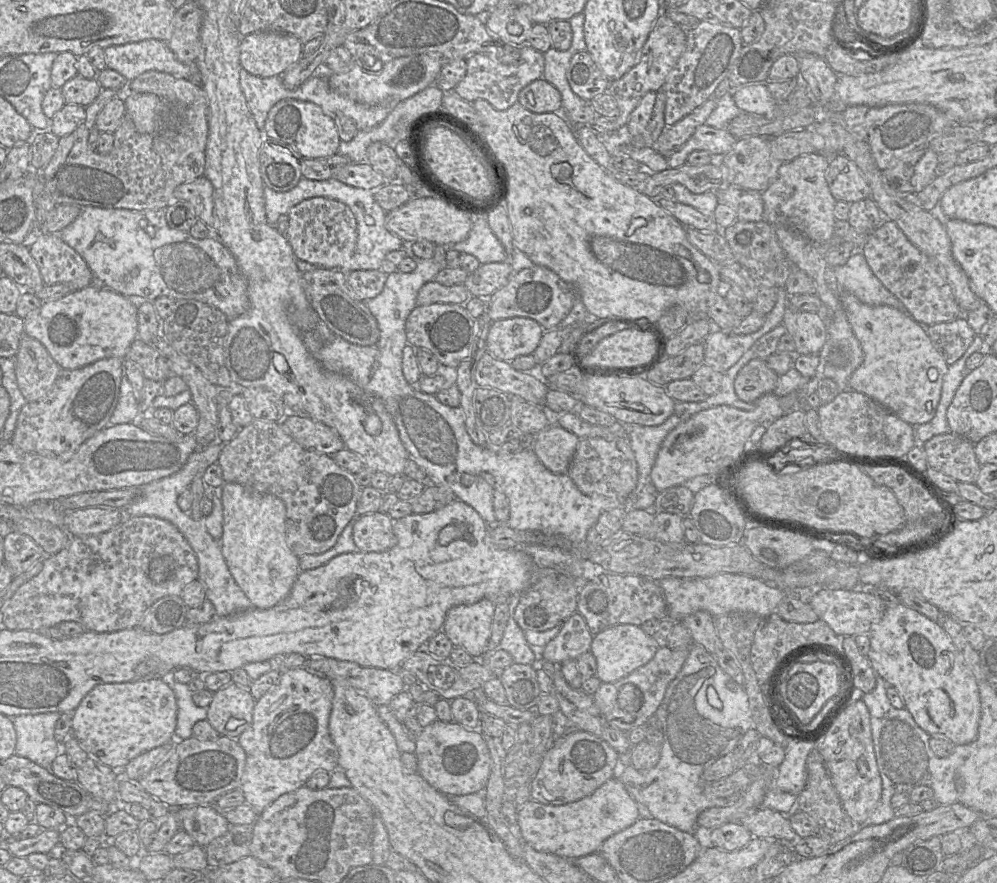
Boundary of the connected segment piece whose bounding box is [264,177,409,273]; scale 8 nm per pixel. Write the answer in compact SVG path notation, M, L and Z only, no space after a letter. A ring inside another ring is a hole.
M302 177L299 183L297 184L297 186L286 192L275 191L265 186L264 198L265 198L266 219L270 225L276 226L278 218L282 214L288 214L288 212L293 206L309 198L326 197L333 200L338 200L344 203L345 205L347 205L355 216L357 222L357 242L354 254L352 255L350 260L347 261L347 263L341 269L332 269L332 270L343 270L345 273L354 270L381 270L382 261L389 252L407 247L409 244L404 243L401 238L399 238L398 236L396 236L386 228L385 219L387 212L375 201L373 192L374 191L369 191L363 188L357 188L344 184L333 178L330 178L328 180L316 181Z

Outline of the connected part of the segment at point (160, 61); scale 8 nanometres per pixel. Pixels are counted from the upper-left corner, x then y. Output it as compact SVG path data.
M147 39L109 46L104 49L106 66L129 82L151 70L168 73L176 78L192 79L189 65L180 62L166 43Z

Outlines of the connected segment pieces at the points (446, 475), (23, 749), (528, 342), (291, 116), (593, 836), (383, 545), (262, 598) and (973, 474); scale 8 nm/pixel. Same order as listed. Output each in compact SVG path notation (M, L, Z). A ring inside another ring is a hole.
M416 259L417 267L410 273L395 271L387 274L383 290L374 298L362 300L375 317L380 337L378 342L372 346L359 346L352 344L334 334L320 319L311 331L304 334L304 343L307 349L318 359L321 365L328 371L347 376L353 380L366 393L371 394L382 401L386 410L391 415L400 439L408 453L408 458L417 463L427 474L428 485L449 488L455 499L460 500L476 510L488 525L496 523L493 509L493 492L500 490L505 494L509 502L509 518L507 525L519 531L539 531L545 535L558 535L567 538L573 544L583 544L588 531L597 522L599 516L608 510L624 507L626 511L651 509L657 498L657 492L650 482L650 474L655 463L658 451L665 437L695 414L717 406L731 406L744 411L752 411L756 408L756 402L746 403L739 399L735 393L734 381L739 371L751 360L766 360L770 355L777 352L779 340L782 335L788 333L783 324L773 328L771 331L759 338L744 355L723 374L723 384L720 390L707 396L700 402L676 402L673 414L658 426L626 426L627 439L634 453L637 463L637 485L626 500L616 500L605 496L590 496L582 493L573 483L568 473L554 474L547 470L535 455L533 450L522 450L513 456L500 456L496 449L491 446L481 447L476 445L469 437L464 421L464 412L460 406L450 407L442 404L435 395L420 391L409 384L402 372L403 348L408 344L405 324L412 310L417 306L416 299L418 291L427 282L432 281L440 271L439 264L433 259ZM482 473L490 473L494 479L494 486L481 477ZM463 474L476 475L476 479L470 485L461 483Z
M47 712L12 718L16 730L15 754L50 768L62 751L62 745L55 739L55 726L60 715L58 712Z
M513 317L493 321L486 339L487 352L506 362L532 355L544 332L543 327L530 318Z
M280 100L269 110L264 128L268 137L290 144L302 158L328 157L338 152L340 138L334 118L312 102Z
M611 778L590 795L565 805L547 805L529 800L518 810L517 822L523 842L537 851L567 859L596 853L603 842L633 825L640 818L638 803L618 778Z
M378 511L356 516L352 535L360 552L385 552L397 543L392 519L388 514Z
M224 482L221 488L222 555L253 607L272 608L289 595L300 573L299 557L287 544L285 503L273 494L257 493L238 483Z
M950 431L935 435L922 444L929 467L966 483L976 483L981 466L974 446L967 438Z

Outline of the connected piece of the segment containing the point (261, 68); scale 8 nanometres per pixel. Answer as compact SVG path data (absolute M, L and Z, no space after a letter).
M255 32L241 39L240 65L255 76L280 76L301 59L303 46L301 41L291 34Z

